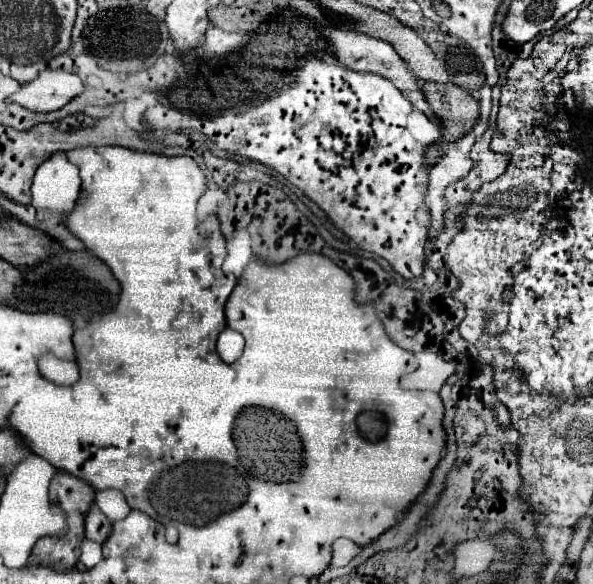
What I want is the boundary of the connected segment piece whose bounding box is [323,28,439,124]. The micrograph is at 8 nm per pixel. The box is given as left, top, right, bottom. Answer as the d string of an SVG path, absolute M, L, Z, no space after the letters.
M325 28L323 34L329 38L331 52L335 56L341 56L341 64L345 64L347 68L351 68L355 72L371 72L371 74L377 74L377 76L383 76L383 78L391 80L417 110L421 110L429 120L433 120L433 122L439 124L439 118L435 116L435 112L427 104L427 100L425 100L425 96L421 92L421 86L419 86L417 78L409 70L407 62L393 50L391 44L385 44L383 40L373 40L371 36L365 36L365 34L353 32L353 30L331 30L331 28Z

